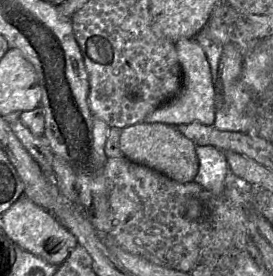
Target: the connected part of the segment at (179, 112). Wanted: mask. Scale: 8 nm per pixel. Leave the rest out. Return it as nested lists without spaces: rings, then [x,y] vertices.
[[[182,38],[174,45],[182,69],[181,89],[176,96],[149,114],[144,122],[159,122],[172,126],[189,123],[212,126],[216,116],[217,91],[206,53],[195,39]]]

